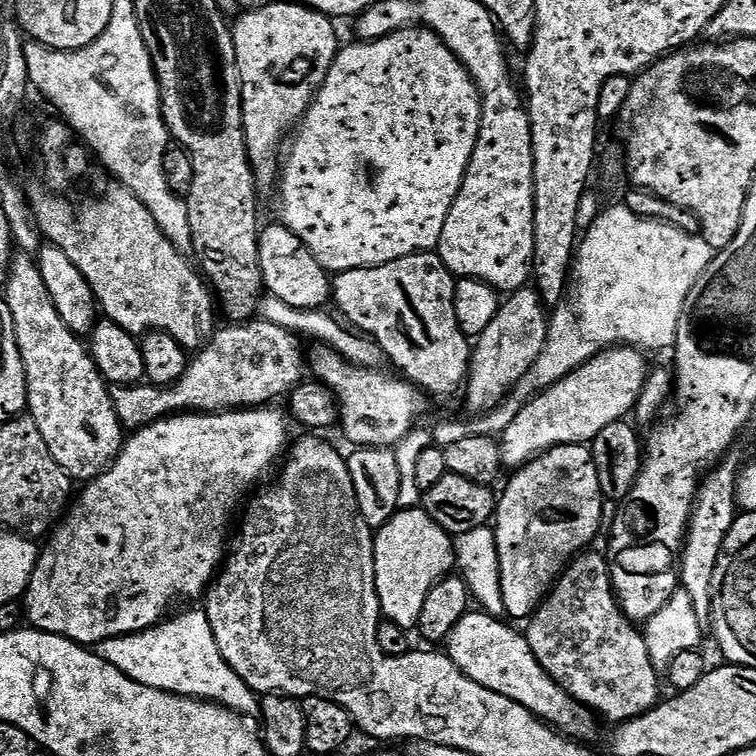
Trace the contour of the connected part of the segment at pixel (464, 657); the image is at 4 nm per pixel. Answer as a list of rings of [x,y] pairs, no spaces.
[[[470,610],[466,615],[458,620],[458,624],[450,632],[444,641],[445,653],[452,662],[468,678],[474,680],[480,686],[493,690],[495,693],[502,694],[503,697],[510,698],[511,701],[518,702],[524,706],[533,716],[539,717],[546,724],[553,726],[565,737],[577,742],[591,743],[598,734],[597,719],[595,715],[577,702],[572,696],[566,694],[564,690],[543,670],[541,664],[534,657],[534,652],[530,648],[527,637],[516,630],[513,625],[497,616],[492,616],[483,610]]]

